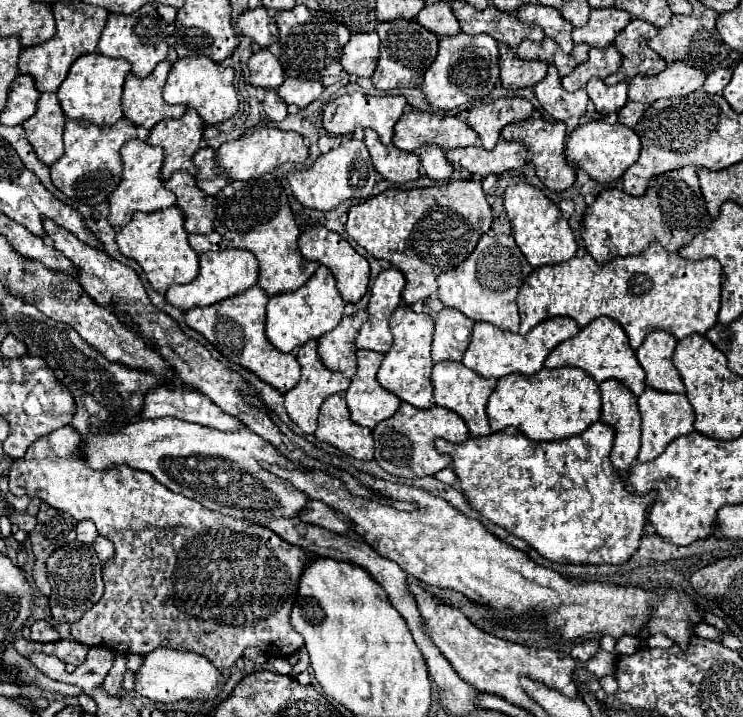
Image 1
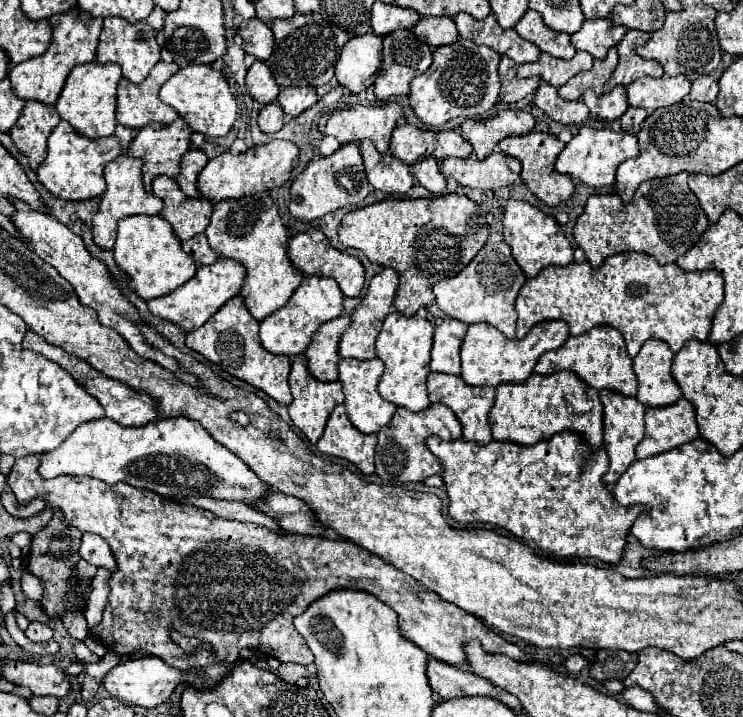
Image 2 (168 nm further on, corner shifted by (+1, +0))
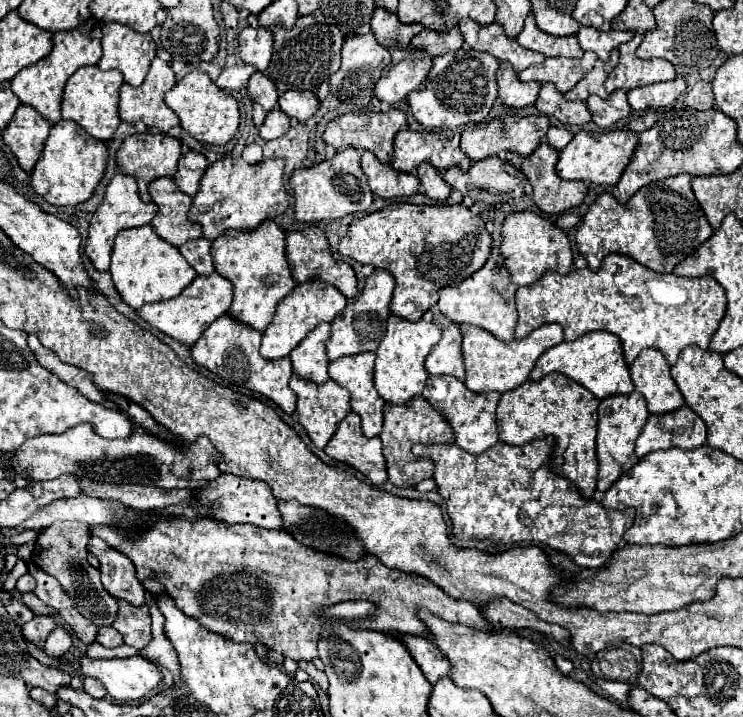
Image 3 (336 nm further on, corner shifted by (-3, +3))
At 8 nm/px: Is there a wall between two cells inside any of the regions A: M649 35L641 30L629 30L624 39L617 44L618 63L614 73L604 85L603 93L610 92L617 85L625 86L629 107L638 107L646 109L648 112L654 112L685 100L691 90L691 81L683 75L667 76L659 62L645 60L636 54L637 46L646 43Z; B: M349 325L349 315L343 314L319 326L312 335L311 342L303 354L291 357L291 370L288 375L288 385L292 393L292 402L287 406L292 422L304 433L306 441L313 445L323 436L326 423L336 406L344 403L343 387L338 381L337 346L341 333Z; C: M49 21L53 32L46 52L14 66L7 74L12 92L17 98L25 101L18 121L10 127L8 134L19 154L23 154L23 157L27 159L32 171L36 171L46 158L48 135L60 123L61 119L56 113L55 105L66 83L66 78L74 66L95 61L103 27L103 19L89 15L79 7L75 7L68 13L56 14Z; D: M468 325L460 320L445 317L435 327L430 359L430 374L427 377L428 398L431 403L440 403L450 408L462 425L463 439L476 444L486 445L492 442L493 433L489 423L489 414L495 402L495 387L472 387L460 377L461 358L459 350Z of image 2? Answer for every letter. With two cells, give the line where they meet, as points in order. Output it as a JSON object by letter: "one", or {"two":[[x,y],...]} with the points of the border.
{"A":{"two":[[665,73],[658,76],[644,75],[625,86]]},"B":{"two":[[303,354],[307,371],[314,378],[320,381],[337,381]]},"C":{"two":[[25,101],[27,99],[35,99],[54,106]]},"D":{"two":[[430,373],[443,372],[459,376]]}}

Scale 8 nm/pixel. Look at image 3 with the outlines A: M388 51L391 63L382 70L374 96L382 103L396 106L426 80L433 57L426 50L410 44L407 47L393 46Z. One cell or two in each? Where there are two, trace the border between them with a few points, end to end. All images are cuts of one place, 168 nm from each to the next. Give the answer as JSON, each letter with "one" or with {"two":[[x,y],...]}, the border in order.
{"A":"one"}

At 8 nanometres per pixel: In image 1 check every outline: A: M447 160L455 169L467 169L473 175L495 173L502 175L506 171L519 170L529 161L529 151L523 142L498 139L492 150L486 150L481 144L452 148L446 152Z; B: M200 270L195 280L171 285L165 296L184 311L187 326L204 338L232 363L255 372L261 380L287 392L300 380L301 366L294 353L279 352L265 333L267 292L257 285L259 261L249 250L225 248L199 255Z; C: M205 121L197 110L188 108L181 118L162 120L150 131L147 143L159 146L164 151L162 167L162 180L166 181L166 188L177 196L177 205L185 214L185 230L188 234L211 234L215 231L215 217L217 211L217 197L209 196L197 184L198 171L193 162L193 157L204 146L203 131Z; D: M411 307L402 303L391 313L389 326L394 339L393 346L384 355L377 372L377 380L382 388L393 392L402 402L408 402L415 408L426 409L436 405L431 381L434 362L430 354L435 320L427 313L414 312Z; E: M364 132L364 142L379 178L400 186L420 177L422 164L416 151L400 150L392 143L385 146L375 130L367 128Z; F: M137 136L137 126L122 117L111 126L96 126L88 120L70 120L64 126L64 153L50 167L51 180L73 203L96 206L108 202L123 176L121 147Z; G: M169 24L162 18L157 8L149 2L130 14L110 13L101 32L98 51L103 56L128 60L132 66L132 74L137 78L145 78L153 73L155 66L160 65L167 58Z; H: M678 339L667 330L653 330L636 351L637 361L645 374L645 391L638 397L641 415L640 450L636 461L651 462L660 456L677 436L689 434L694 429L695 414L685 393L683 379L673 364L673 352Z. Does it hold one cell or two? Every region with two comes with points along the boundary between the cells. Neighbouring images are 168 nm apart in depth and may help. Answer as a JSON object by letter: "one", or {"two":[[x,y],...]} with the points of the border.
{"A":"one","B":{"two":[[256,285],[234,296],[219,300],[214,304],[193,306],[184,311]]},"C":{"two":[[195,175],[188,171],[177,170],[165,180]]},"D":"one","E":"one","F":"one","G":"one","H":{"two":[[646,385],[648,384],[662,391],[683,393]]}}

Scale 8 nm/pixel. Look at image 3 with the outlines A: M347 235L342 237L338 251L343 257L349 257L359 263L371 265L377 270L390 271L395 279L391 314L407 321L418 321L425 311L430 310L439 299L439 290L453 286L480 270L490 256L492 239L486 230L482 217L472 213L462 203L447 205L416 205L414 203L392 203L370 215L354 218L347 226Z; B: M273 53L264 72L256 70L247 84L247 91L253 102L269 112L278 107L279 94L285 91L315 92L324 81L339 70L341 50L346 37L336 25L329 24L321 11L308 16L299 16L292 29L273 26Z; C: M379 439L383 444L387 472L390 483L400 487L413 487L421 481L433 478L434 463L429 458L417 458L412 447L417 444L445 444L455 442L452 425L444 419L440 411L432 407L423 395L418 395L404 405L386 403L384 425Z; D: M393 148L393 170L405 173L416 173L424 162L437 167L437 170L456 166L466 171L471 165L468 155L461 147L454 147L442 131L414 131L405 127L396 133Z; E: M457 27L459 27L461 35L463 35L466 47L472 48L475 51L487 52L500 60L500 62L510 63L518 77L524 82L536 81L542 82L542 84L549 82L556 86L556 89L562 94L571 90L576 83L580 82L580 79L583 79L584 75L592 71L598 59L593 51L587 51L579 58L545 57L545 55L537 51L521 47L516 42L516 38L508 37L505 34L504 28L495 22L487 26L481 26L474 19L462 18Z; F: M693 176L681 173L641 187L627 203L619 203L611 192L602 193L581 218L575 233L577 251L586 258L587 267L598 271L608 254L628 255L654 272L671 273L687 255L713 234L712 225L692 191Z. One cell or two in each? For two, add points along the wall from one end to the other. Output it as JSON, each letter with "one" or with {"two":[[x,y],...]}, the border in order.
{"A":"one","B":{"two":[[262,72],[275,85],[278,94]]},"C":"one","D":"one","E":{"two":[[545,57],[541,62],[528,66],[518,74]]},"F":"one"}

